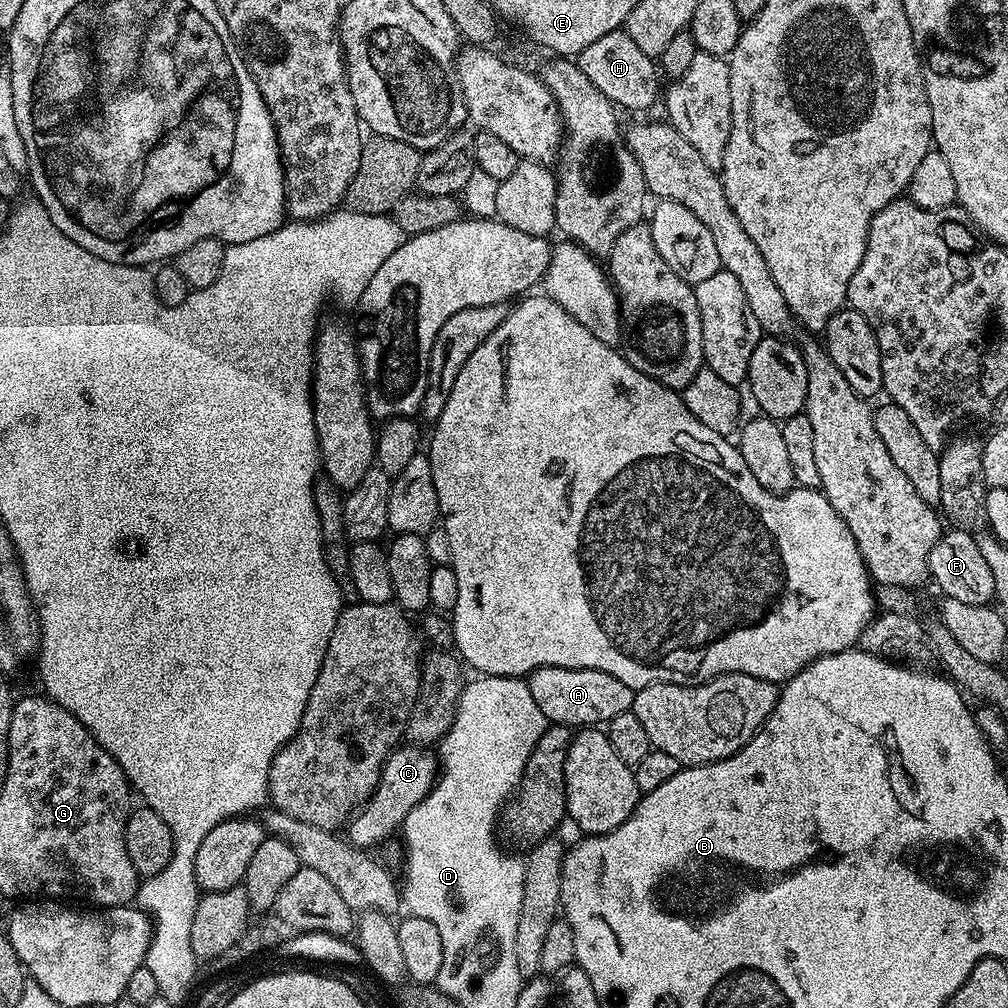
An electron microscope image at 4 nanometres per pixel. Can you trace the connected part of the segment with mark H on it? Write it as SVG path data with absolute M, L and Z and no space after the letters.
M621 30L602 34L598 42L586 46L586 50L575 57L575 62L582 74L586 74L586 78L590 78L590 82L594 82L594 86L598 86L598 90L602 90L602 94L606 94L606 98L617 109L629 108L632 112L640 112L636 114L644 114L647 113L644 112L647 108L652 108L655 104L657 107L658 97L662 92L662 76L658 71L657 61L642 54L642 49L634 43L634 38L630 38L628 32Z

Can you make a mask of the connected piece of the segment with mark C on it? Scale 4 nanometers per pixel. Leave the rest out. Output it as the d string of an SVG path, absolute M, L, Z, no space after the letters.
M404 742L393 748L380 767L376 788L346 825L348 843L355 848L375 849L375 844L382 843L395 828L397 831L403 825L406 814L410 814L410 810L414 810L414 806L418 806L418 802L422 802L422 798L430 794L430 790L436 785L437 775L438 756L431 747Z

